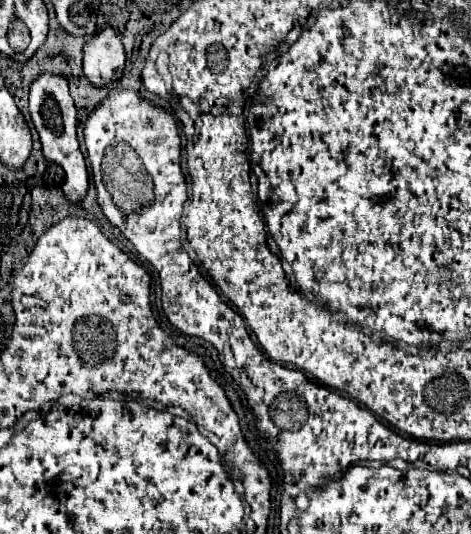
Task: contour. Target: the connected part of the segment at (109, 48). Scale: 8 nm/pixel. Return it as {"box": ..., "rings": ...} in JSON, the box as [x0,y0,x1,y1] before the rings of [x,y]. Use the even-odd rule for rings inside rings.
{"box":[84,26,126,86],"rings":[[[106,26],[84,46],[84,76],[94,86],[106,86],[124,74],[126,54],[116,32]]]}

